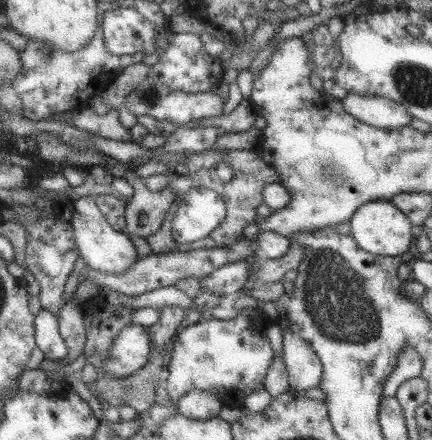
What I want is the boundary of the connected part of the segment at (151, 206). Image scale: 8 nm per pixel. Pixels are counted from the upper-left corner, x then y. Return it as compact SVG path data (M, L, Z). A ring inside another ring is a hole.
M134 169L126 170L124 178L134 188L134 195L126 203L126 226L134 235L146 238L160 229L174 202L174 193L170 187L161 191L148 190L146 180L138 176Z

